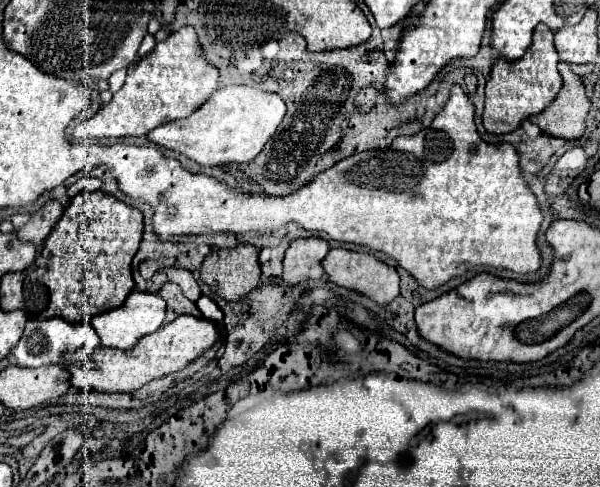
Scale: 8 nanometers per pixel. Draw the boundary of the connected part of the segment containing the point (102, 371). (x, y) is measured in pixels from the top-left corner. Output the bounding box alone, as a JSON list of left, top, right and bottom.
[64,315,220,393]

